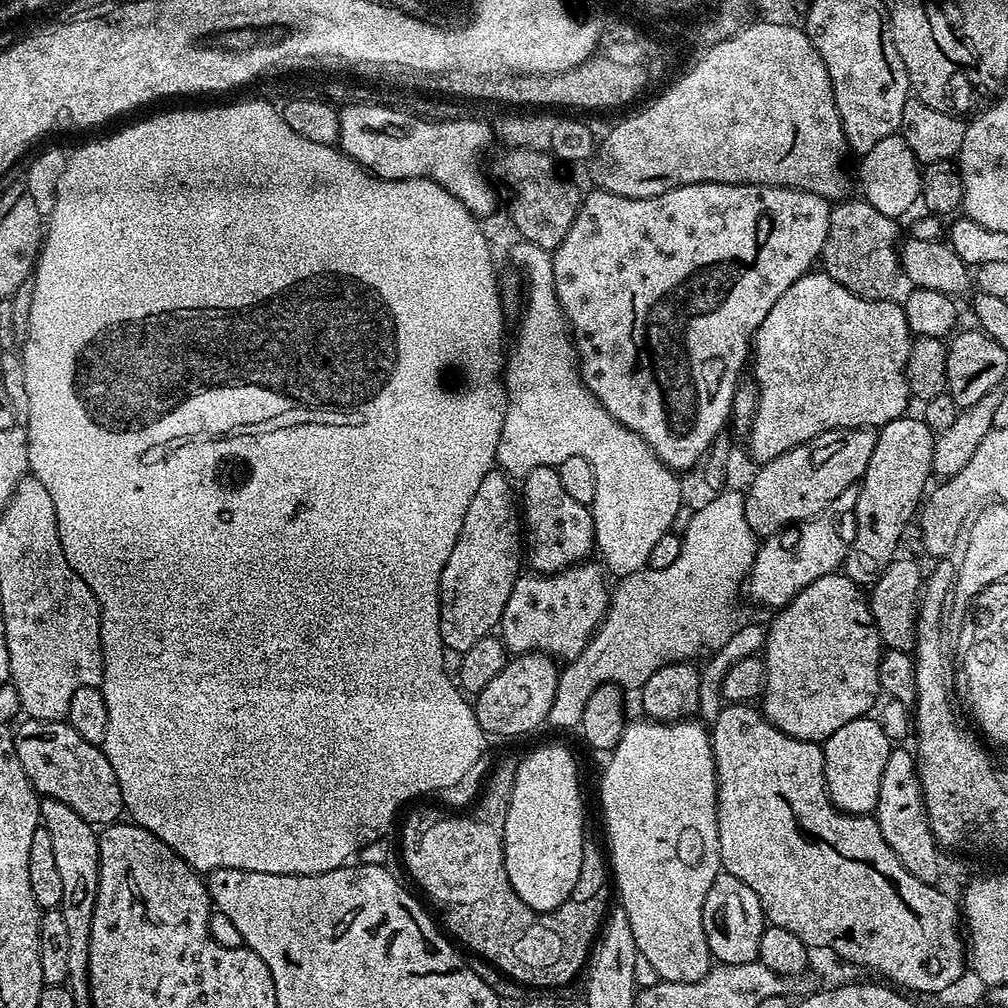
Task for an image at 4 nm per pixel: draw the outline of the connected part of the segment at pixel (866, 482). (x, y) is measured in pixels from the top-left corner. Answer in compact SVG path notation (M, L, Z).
M912 415L899 416L877 431L874 454L870 454L864 478L858 484L860 493L856 503L856 537L844 559L842 572L861 586L875 584L886 566L892 563L897 555L896 543L904 527L911 520L913 523L929 487L928 476L933 475L936 436L930 426L926 426L924 419Z

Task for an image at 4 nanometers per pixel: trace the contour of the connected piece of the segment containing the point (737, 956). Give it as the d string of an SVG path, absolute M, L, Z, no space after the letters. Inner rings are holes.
M722 870L714 878L710 894L706 894L706 902L702 906L702 926L713 961L722 964L753 963L758 957L758 942L766 927L758 894L754 894L746 882L738 882L734 874Z

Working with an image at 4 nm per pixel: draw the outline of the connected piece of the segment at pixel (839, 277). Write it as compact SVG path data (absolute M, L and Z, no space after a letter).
M845 198L831 205L830 226L826 242L820 251L822 270L834 282L846 286L867 300L887 300L896 288L896 276L901 275L898 249L902 244L900 228L893 217L874 210L863 198Z

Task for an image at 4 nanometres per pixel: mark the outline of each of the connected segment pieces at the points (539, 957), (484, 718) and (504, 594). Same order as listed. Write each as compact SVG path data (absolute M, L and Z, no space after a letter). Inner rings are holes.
M512 756L497 762L496 769L489 774L488 781L484 784L484 797L477 802L476 809L465 816L443 816L436 808L414 809L404 820L404 837L400 840L401 846L404 847L404 864L408 867L409 874L420 883L421 890L440 907L440 912L444 915L443 927L465 949L468 947L470 951L476 952L472 954L479 959L488 961L499 972L529 989L563 989L573 983L572 979L564 978L564 970L568 970L570 966L574 973L574 970L578 970L578 964L583 964L580 950L572 952L566 948L574 942L572 934L590 934L590 938L596 938L610 911L607 894L600 892L604 888L604 883L607 880L609 883L610 880L610 860L601 841L599 844L592 838L585 839L582 870L578 874L578 882L574 882L572 899L552 912L530 910L530 906L526 906L526 902L522 902L522 898L514 894L504 861L504 827L506 814L510 810L510 798L514 794L517 763L517 757Z
M526 652L516 654L509 659L502 674L495 676L487 684L486 690L475 693L474 707L478 726L489 737L492 736L524 736L543 725L550 714L550 706L554 706L554 698L560 681L560 668L553 657L545 656L543 652Z
M493 470L482 478L470 506L466 506L466 518L462 518L462 530L458 542L440 579L440 633L445 649L449 653L462 654L478 642L478 638L489 635L499 625L510 590L516 577L522 572L522 516L518 511L518 496L512 493L513 481L499 470Z

